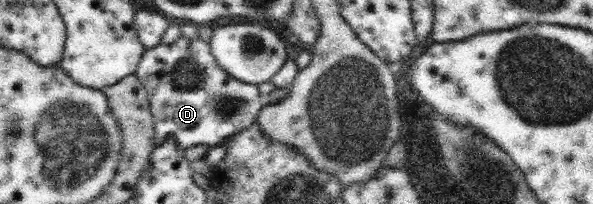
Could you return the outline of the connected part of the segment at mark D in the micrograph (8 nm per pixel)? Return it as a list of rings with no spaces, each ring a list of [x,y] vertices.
[[[181,35],[172,44],[161,42],[158,46],[146,50],[138,64],[135,76],[140,79],[149,97],[157,146],[170,141],[184,151],[197,144],[207,144],[210,148],[216,145],[226,145],[232,136],[256,122],[266,102],[259,95],[257,84],[242,82],[218,66],[208,41],[200,38],[190,40]]]

